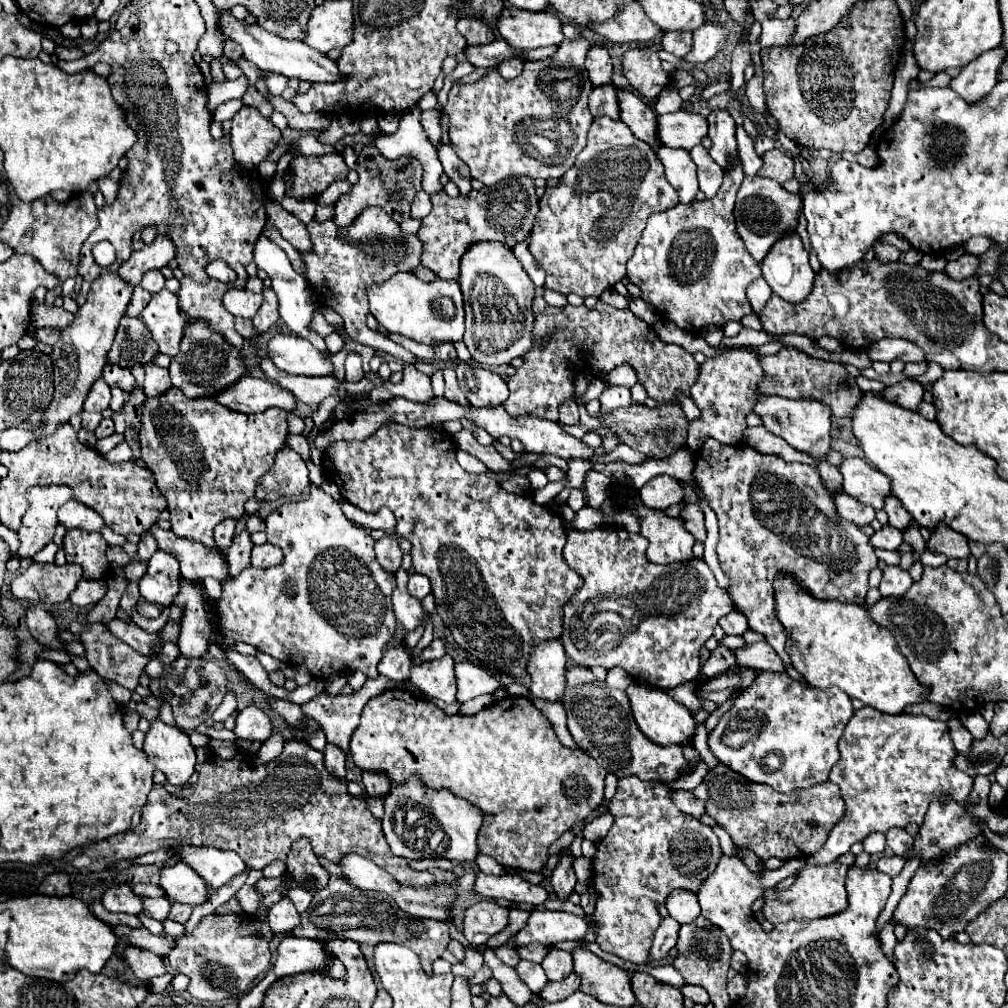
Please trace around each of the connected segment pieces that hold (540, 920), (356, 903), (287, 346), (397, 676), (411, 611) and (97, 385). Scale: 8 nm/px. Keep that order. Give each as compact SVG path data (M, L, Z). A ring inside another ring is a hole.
M533 911L527 919L525 927L511 935L511 939L501 947L495 949L495 955L509 967L515 967L521 957L517 949L529 943L563 943L563 941L579 941L585 937L589 925L571 913L565 911Z
M331 875L329 885L325 889L313 893L309 911L301 915L301 925L293 929L293 935L319 939L319 941L353 939L361 945L371 945L371 947L389 941L397 945L405 945L419 955L423 971L427 975L433 973L431 963L441 957L441 953L447 949L449 943L449 929L443 921L405 915L397 907L397 903L389 899L389 895L375 893L375 891L361 891L335 875Z
M277 333L267 343L267 357L277 369L291 375L331 375L331 357L323 357L307 339L291 333Z
M403 643L389 647L379 663L379 673L393 681L409 679L409 669L411 669L411 655L407 653Z
M399 569L395 573L397 577L397 587L393 591L393 611L395 617L403 623L403 627L407 631L413 631L413 627L417 627L417 623L421 623L421 615L423 615L423 607L421 601L417 601L415 597L409 595L407 591L407 571Z
M99 377L93 385L91 385L91 391L83 403L83 411L105 411L109 407L109 401L111 401L111 389L109 385Z

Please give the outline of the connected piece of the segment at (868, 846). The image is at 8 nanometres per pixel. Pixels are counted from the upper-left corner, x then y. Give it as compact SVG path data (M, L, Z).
M869 833L863 839L863 849L867 853L881 853L885 849L885 835L883 833Z

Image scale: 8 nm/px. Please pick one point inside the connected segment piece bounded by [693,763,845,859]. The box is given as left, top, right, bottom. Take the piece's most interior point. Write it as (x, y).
(773, 825)

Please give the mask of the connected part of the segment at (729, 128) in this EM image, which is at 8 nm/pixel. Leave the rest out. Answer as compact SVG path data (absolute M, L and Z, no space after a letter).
M713 111L707 117L707 123L709 123L709 139L713 141L709 155L723 169L723 173L727 173L733 167L733 159L737 157L735 121L727 111Z

